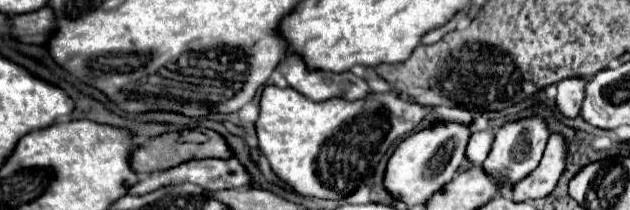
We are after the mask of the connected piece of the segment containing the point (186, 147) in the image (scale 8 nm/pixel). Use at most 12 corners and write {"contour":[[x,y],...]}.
{"contour":[[169,132],[141,144],[131,158],[137,174],[163,172],[197,158],[233,156],[227,140],[183,142]]}

